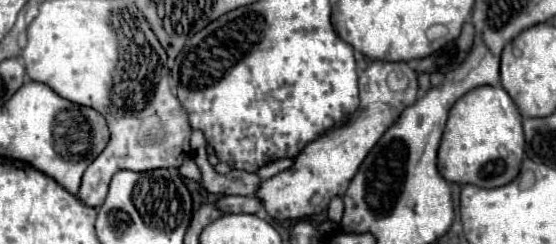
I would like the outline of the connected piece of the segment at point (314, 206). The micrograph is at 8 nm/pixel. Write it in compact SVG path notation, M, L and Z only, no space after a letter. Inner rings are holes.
M375 60L367 70L359 74L359 100L359 112L355 112L347 124L307 144L307 148L303 148L291 168L275 174L259 186L259 192L255 192L255 196L261 200L265 212L273 220L301 220L313 214L321 214L333 196L343 196L343 184L347 192L347 184L353 180L367 152L379 142L383 132L387 132L387 128L395 124L399 112L403 112L403 108L411 106L417 100L417 74L405 62ZM391 72L401 74L401 82L405 80L405 84L409 86L401 92L391 90Z

